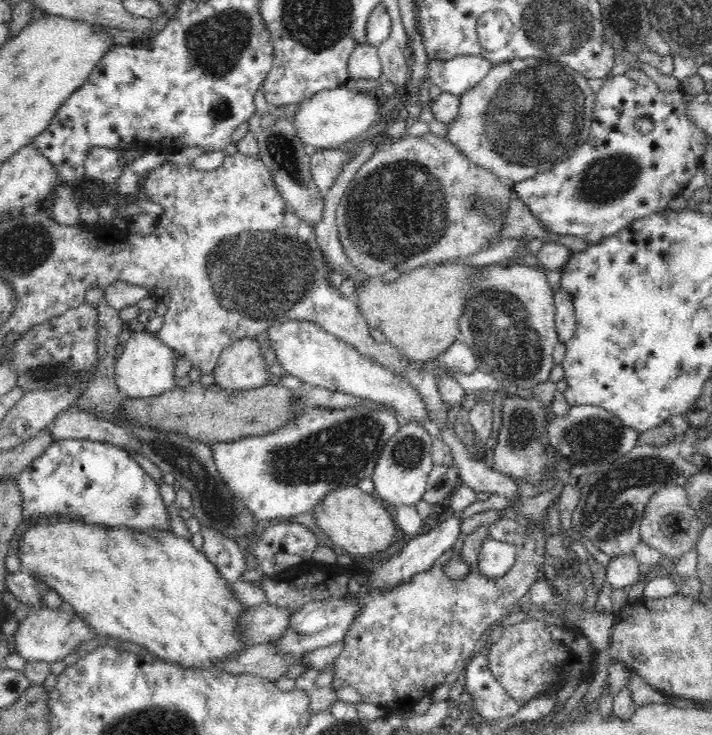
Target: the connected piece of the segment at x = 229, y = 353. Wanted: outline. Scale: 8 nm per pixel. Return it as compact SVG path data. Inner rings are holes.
M248 338L233 342L220 354L212 370L214 385L220 389L250 390L268 384L263 351L258 341Z

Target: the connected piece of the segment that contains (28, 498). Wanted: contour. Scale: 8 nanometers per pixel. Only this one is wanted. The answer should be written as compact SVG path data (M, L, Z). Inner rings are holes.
M58 439L39 457L17 475L22 492L24 522L30 522L36 514L46 516L71 516L84 522L100 526L125 526L130 530L171 530L166 516L166 504L162 501L159 484L154 481L136 460L120 447L104 442L91 442L83 439Z

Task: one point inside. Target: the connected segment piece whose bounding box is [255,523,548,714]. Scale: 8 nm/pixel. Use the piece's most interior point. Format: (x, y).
(407, 639)

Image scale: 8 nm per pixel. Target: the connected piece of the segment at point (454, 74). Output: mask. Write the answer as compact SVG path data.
M461 55L448 61L428 58L428 79L440 87L441 92L460 95L482 80L493 66L486 58Z

